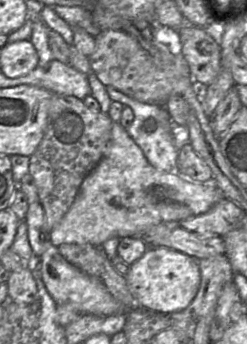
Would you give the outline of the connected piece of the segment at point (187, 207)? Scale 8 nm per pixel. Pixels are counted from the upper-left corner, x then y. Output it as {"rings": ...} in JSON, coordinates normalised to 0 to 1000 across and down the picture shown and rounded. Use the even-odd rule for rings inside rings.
{"rings":[[[457,355],[433,445],[336,523],[283,608],[198,677],[198,703],[231,718],[263,706],[409,718],[457,689],[538,689],[623,654],[834,619],[903,576],[870,532],[785,529],[619,485],[486,358]]]}

